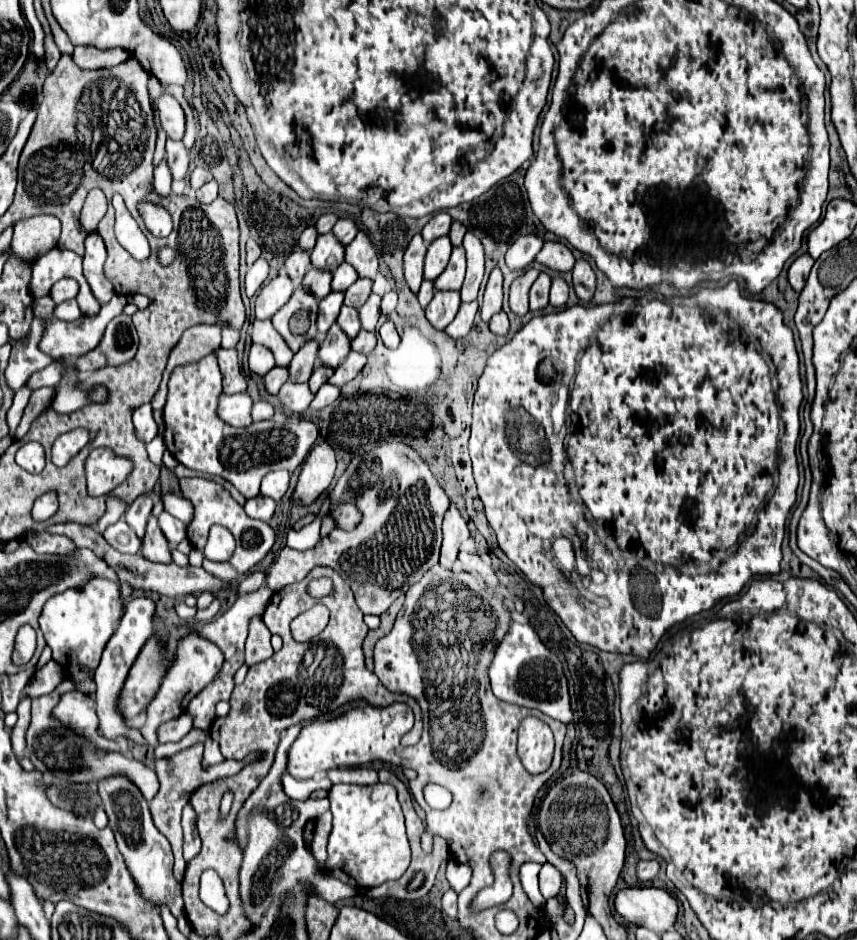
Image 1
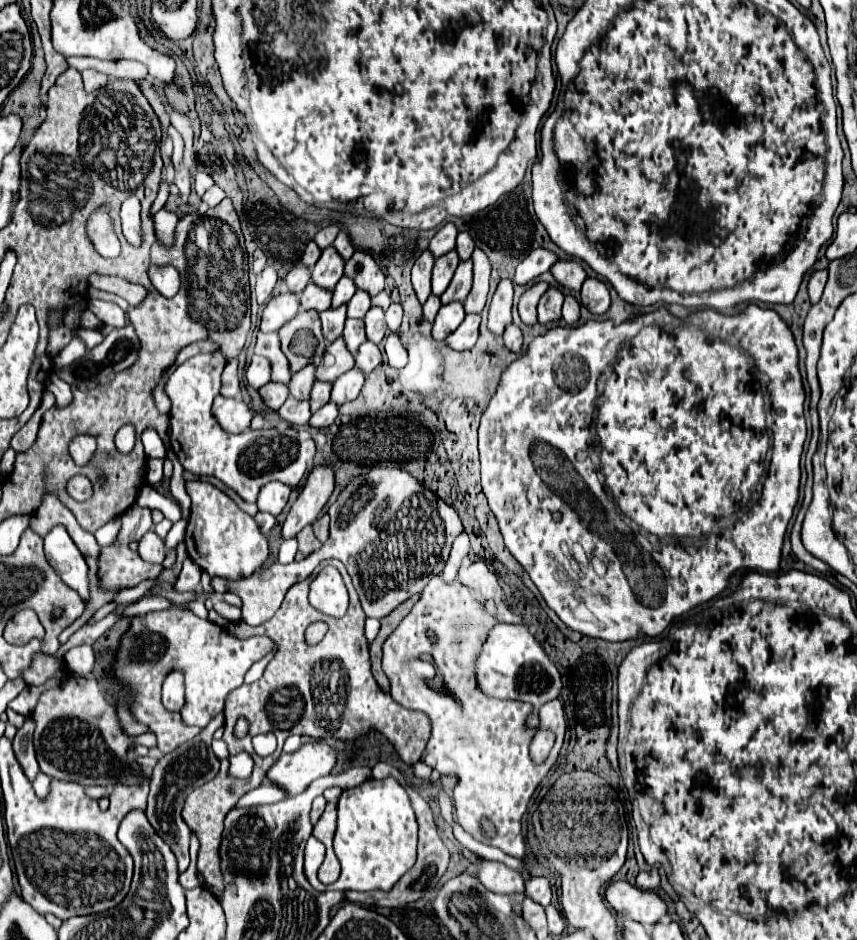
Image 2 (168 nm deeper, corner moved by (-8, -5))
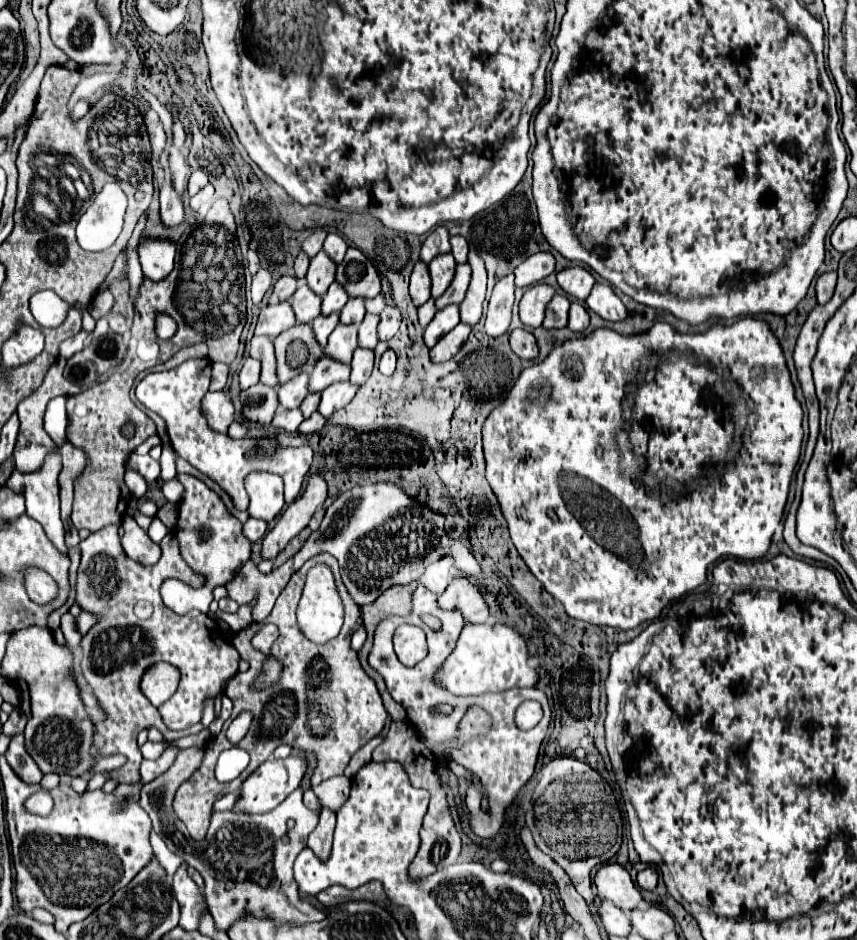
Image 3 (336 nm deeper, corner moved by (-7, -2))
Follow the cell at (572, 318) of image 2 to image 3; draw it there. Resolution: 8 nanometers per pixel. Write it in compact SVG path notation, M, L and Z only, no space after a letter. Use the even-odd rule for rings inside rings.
M577 301L571 303L571 311L569 311L569 329L575 333L581 333L589 327L589 313L583 305L579 305Z

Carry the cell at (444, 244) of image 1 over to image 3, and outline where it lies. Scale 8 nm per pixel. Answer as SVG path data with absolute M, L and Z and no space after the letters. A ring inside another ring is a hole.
M451 253L447 255L437 255L431 263L429 263L429 275L431 275L431 295L433 299L441 297L445 293L445 289L449 287L453 273L455 273L455 259Z

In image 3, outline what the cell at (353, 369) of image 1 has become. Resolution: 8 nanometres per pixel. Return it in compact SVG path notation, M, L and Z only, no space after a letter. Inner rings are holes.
M345 381L345 383L333 383L321 393L321 403L319 403L319 413L329 419L335 411L343 409L357 393L357 385Z

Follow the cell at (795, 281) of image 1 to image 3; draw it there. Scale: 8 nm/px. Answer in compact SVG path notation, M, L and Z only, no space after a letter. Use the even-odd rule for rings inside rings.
M831 271L831 273L823 273L819 279L817 279L817 301L821 305L825 305L831 297L833 297L833 291L835 291L835 283L837 283L837 273Z

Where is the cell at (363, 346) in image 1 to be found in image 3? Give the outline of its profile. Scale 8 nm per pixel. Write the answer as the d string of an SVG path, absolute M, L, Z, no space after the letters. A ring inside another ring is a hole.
M357 349L351 359L351 381L355 385L363 385L373 369L373 351L371 349Z

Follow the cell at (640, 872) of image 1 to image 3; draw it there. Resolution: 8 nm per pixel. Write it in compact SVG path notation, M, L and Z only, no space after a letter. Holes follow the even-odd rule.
M655 869L639 871L639 875L637 875L637 883L639 883L641 889L645 889L645 891L653 891L655 885L657 885L657 871L655 871Z

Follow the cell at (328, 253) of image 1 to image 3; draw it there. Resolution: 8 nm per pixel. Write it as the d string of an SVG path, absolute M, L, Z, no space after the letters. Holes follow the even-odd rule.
M325 251L317 253L317 257L311 259L309 271L307 271L307 285L313 293L325 295L327 287L335 281L335 263L325 255Z

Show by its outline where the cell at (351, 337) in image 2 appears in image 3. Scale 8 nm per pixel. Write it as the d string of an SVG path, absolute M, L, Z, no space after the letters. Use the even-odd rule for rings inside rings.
M337 325L329 335L323 355L341 363L349 363L353 351L357 349L357 327L355 325Z

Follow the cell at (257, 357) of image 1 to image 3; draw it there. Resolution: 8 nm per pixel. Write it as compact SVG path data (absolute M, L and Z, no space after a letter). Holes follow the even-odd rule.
M247 357L241 371L239 371L239 387L247 389L247 387L259 383L259 371L261 371L261 363L257 359Z

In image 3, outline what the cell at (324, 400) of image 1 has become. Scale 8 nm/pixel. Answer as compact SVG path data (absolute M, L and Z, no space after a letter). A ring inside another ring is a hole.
M315 411L309 419L305 419L305 421L299 425L299 433L303 433L303 435L311 435L311 433L321 431L323 425L325 425L325 419Z

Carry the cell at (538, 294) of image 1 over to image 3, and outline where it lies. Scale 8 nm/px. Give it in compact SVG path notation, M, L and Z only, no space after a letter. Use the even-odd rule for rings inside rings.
M555 295L547 307L545 313L545 329L561 329L567 327L567 319L569 319L569 299L563 295Z

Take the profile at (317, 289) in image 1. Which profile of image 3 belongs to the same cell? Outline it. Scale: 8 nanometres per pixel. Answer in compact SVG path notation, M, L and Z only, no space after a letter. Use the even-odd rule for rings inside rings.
M299 283L297 291L291 295L291 307L299 323L311 323L321 315L321 297L315 295L305 283Z

